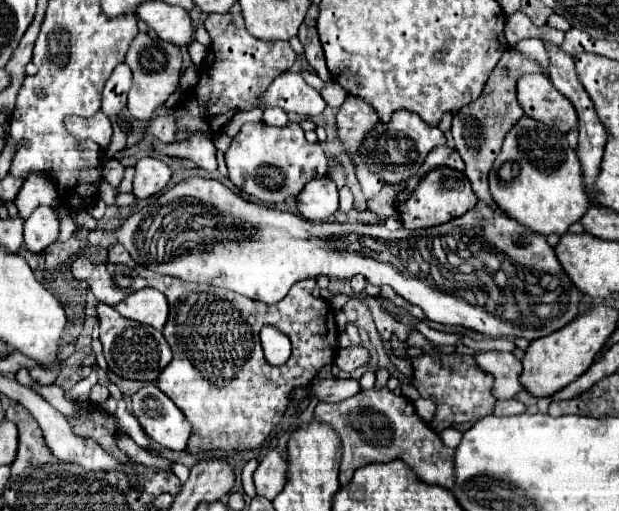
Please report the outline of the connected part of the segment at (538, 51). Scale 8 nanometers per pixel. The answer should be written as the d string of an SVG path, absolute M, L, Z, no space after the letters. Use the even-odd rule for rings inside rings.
M528 38L528 40L520 40L518 44L512 46L516 52L524 54L526 58L534 60L536 64L540 64L540 68L548 74L550 70L550 60L548 60L548 52L544 48L544 42L538 40L538 38Z

